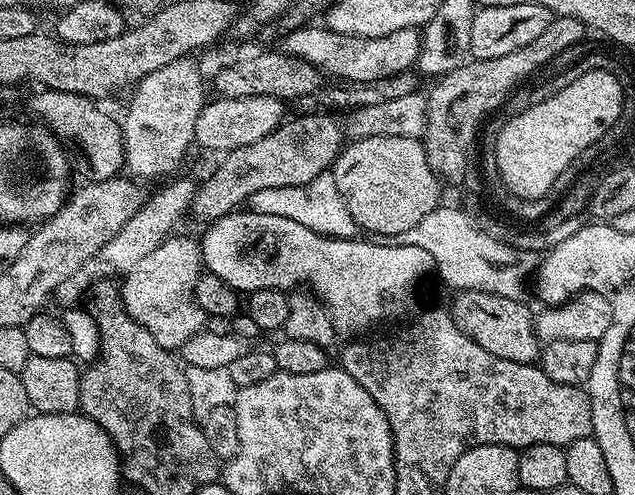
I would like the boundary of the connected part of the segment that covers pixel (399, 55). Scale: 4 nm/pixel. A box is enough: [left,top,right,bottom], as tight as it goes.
[281,24,422,84]

